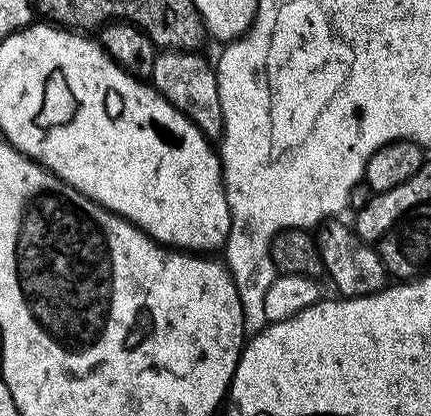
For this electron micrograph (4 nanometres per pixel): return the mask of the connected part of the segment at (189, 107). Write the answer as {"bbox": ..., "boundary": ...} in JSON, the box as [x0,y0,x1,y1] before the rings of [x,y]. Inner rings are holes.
{"bbox":[151,51,223,141],"boundary":[[[196,51],[159,52],[156,56],[151,86],[157,89],[178,111],[183,112],[212,141],[221,138],[223,109],[220,106],[218,77],[215,68]]]}

